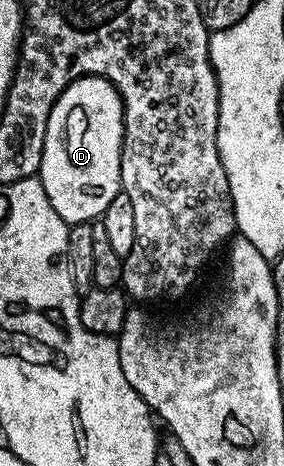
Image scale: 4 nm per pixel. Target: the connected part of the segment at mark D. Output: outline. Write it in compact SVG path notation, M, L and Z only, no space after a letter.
M84 75L58 97L46 125L38 178L46 189L46 197L50 197L50 205L54 205L54 213L58 213L64 223L71 225L99 220L106 205L110 205L110 201L114 201L114 197L121 194L120 162L125 138L124 102L109 79L102 75Z

